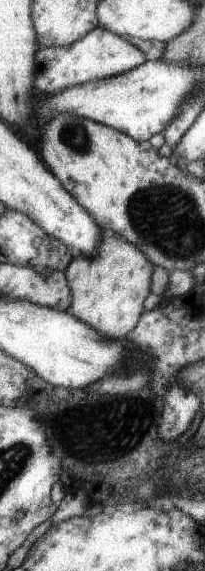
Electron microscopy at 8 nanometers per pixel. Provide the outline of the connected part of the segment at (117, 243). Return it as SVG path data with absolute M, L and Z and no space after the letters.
M103 231L102 247L99 248L97 255L93 257L76 253L74 260L64 271L74 297L69 312L76 315L80 320L90 323L92 328L95 328L104 336L113 339L124 338L137 327L139 320L142 319L145 312L143 303L149 297L149 293L152 292L152 277L154 276L155 266L150 257L140 247L137 247L137 244L127 241L119 234L107 236Z

